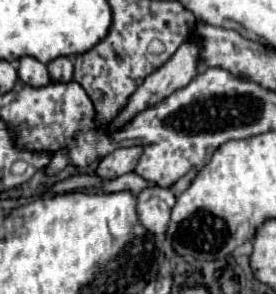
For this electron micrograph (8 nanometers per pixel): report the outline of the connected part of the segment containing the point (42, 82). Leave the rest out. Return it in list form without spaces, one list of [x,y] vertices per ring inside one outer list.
[[[25,56],[25,58],[19,60],[19,70],[17,70],[17,74],[19,74],[19,78],[21,78],[23,82],[27,82],[29,86],[35,86],[35,88],[47,86],[47,84],[51,82],[49,72],[47,72],[47,66],[45,66],[43,62],[31,58],[31,56]]]

